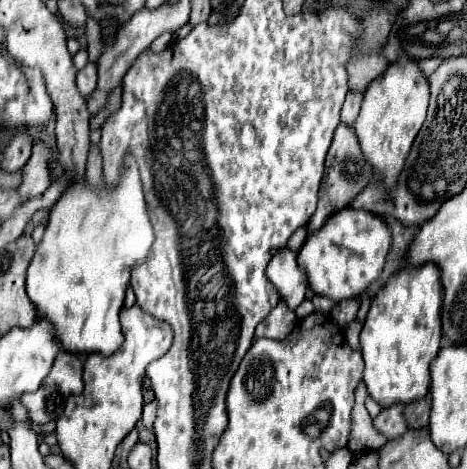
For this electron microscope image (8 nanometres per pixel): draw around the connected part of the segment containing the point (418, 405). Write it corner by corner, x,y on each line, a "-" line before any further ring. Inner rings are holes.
430,395
408,403
404,409
406,409
406,421
410,423
410,429
428,427
428,417
430,417
430,409
432,409

